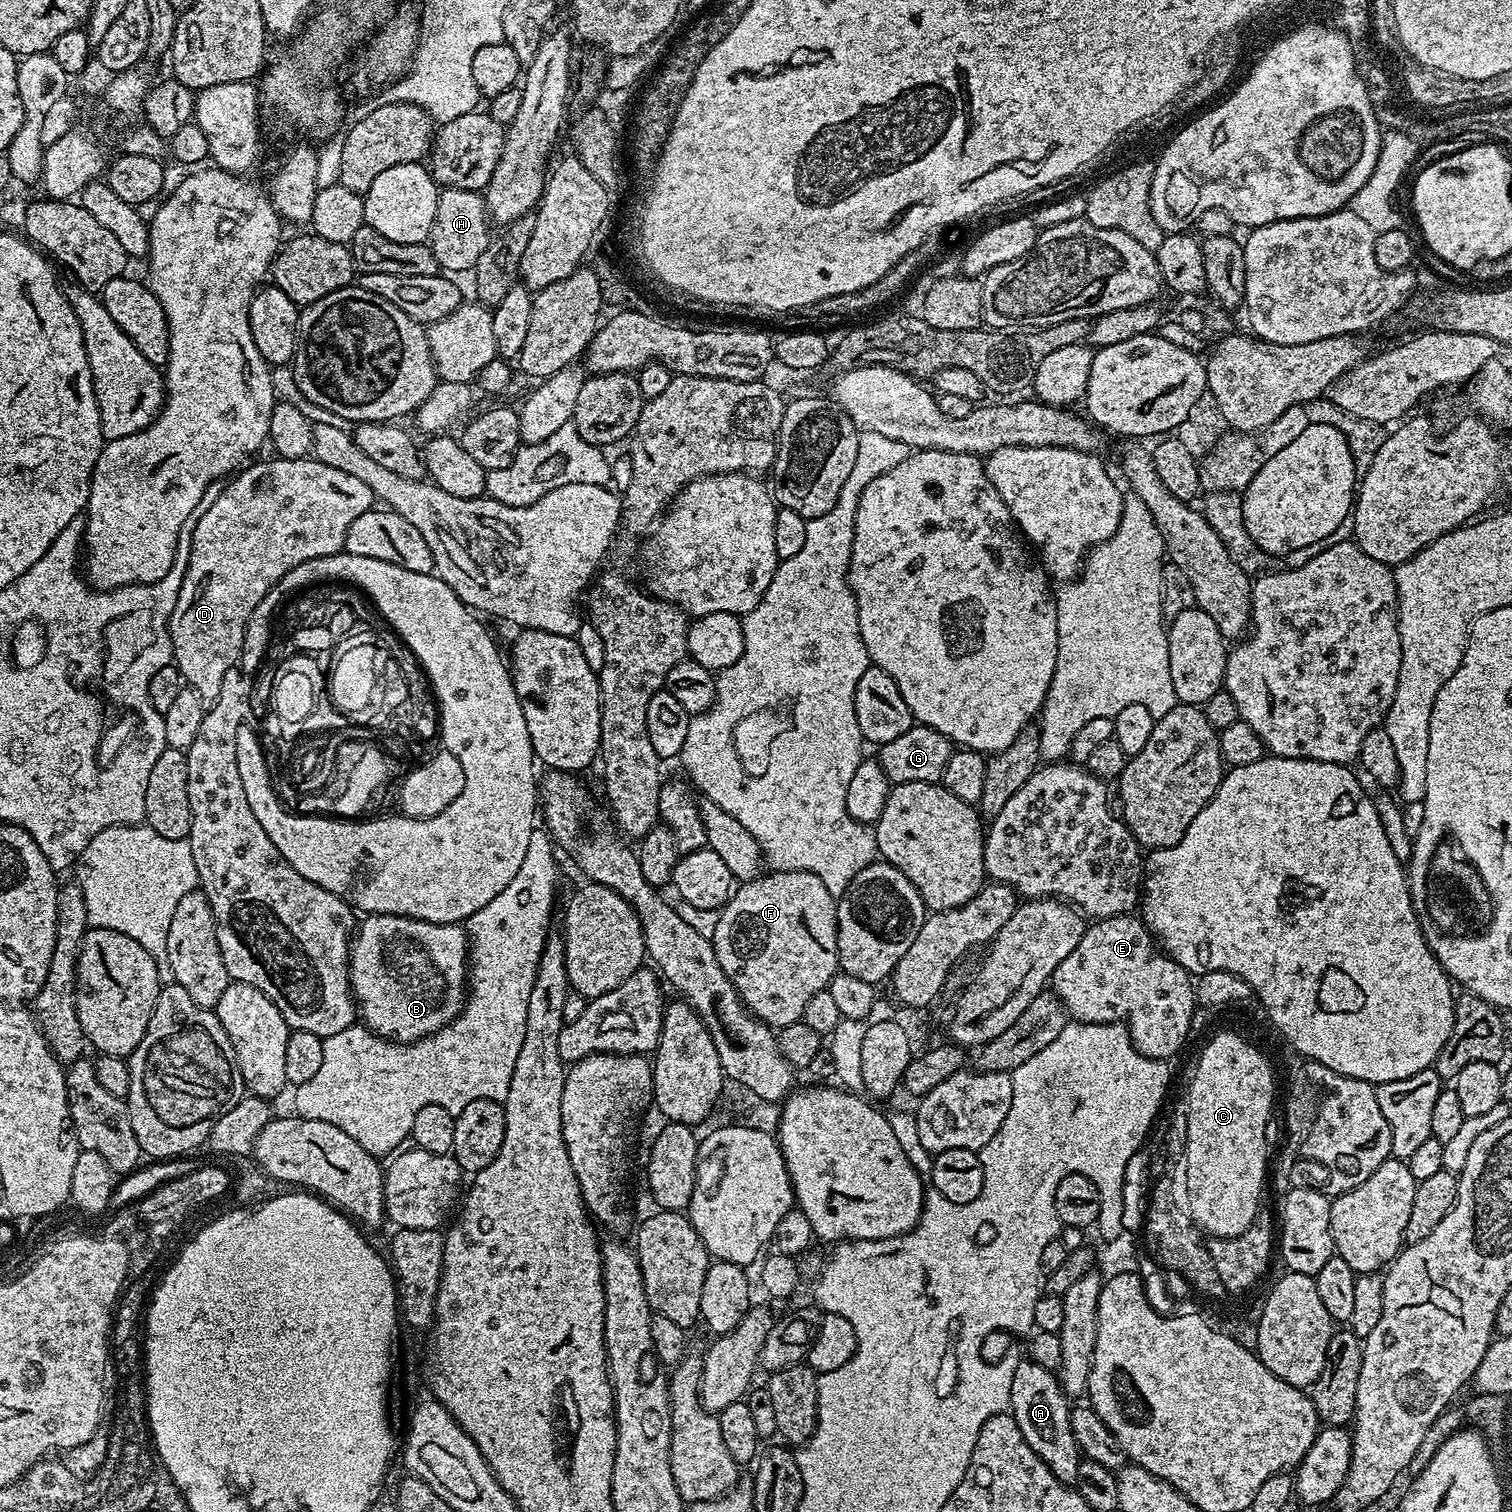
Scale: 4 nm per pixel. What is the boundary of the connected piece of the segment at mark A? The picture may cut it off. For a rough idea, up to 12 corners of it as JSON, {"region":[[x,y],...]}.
{"region":[[1021,1359],[1010,1415],[1030,1450],[1075,1485],[1082,1455],[1057,1373]]}

